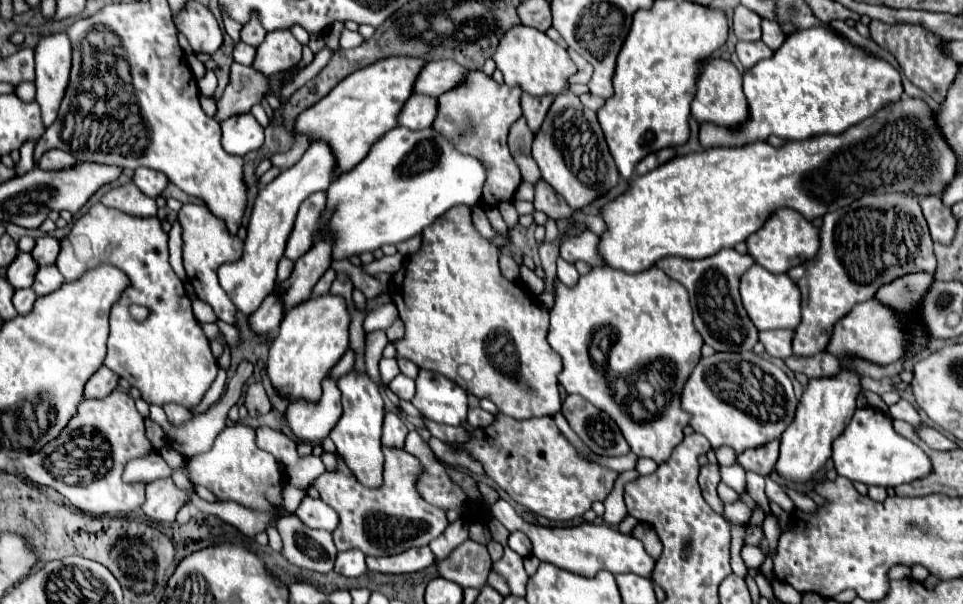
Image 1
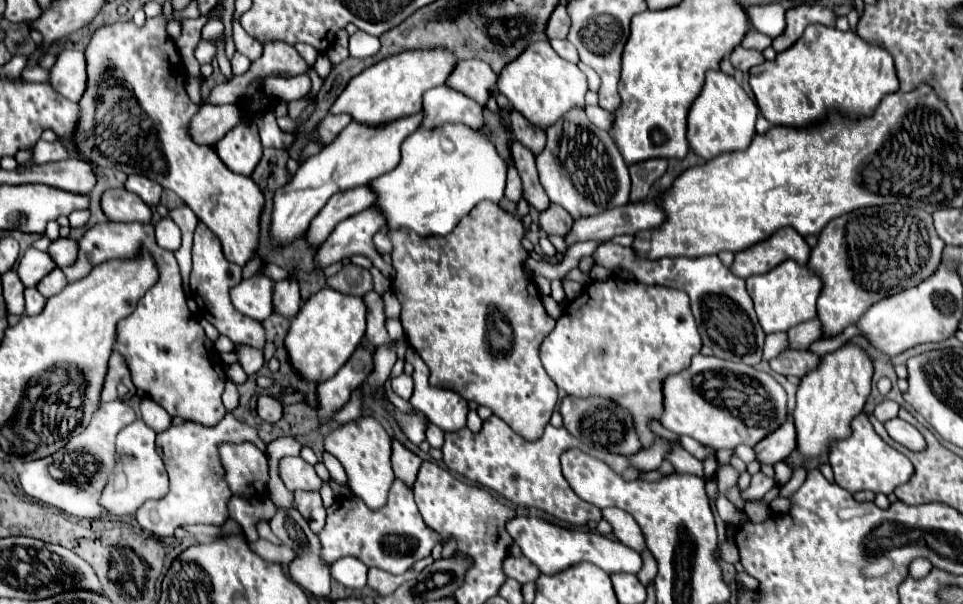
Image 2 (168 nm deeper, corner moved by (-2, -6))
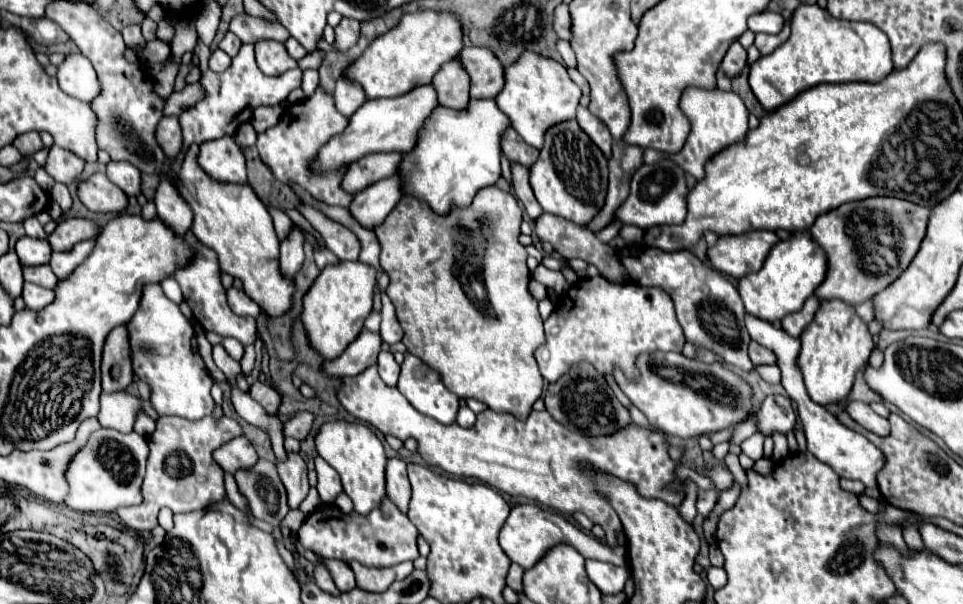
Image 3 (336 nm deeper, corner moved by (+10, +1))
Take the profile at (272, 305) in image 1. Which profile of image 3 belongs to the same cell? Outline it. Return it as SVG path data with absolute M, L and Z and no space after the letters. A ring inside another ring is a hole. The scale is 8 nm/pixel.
M300 226L292 228L290 234L280 242L280 266L286 276L296 276L296 272L302 268L304 262L304 230Z

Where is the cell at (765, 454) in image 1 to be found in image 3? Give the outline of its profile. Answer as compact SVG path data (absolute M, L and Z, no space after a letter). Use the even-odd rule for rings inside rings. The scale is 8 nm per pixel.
M768 396L758 410L758 428L764 436L772 436L772 432L788 432L796 424L796 412L792 400L786 396Z

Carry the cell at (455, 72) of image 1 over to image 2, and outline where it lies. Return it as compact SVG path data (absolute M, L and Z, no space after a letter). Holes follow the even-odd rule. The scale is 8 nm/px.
M470 59L458 61L444 85L470 97L478 105L486 105L490 91L496 89L496 79L498 75L484 61Z

